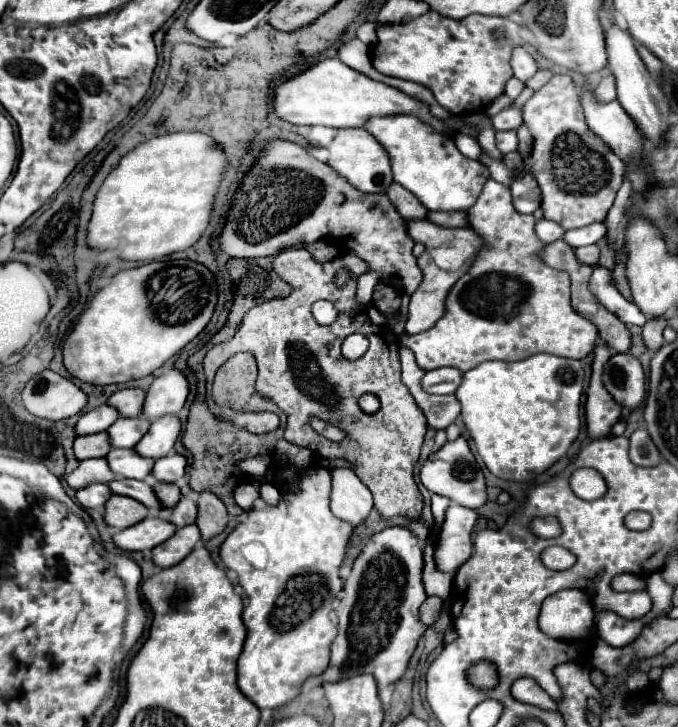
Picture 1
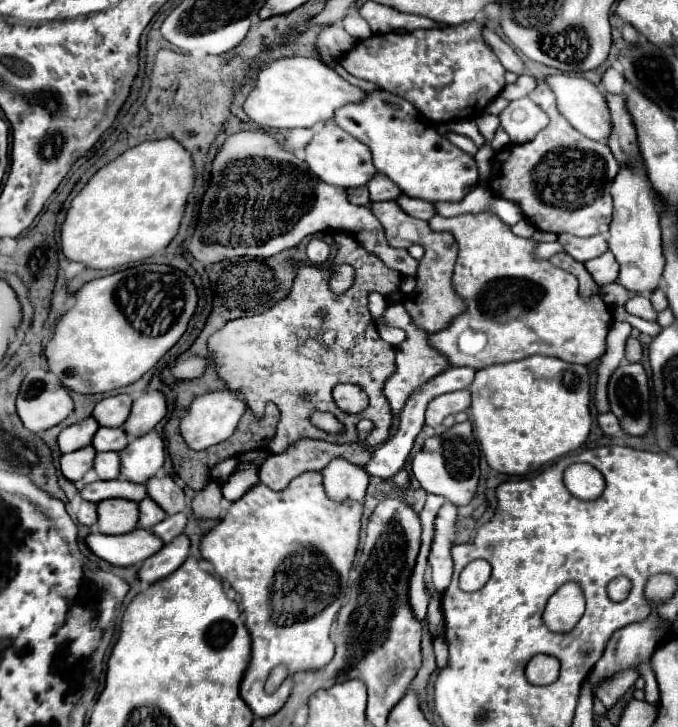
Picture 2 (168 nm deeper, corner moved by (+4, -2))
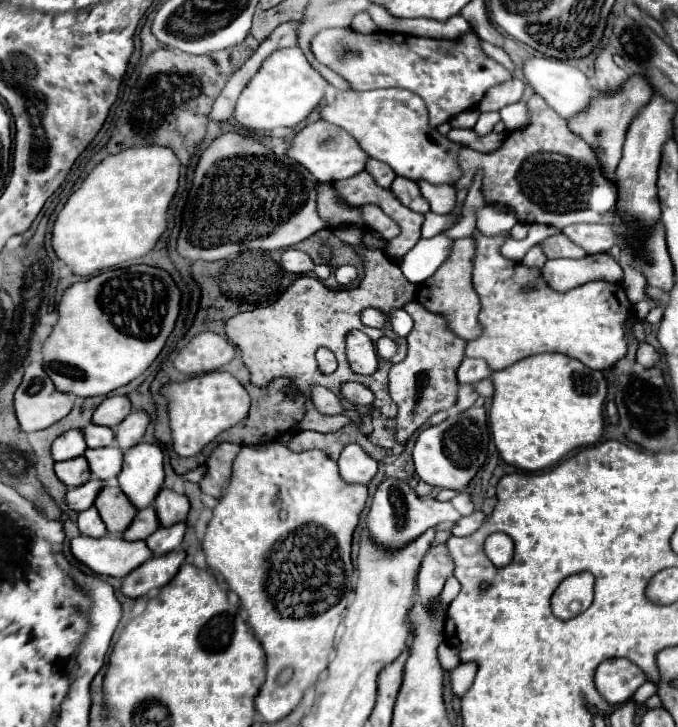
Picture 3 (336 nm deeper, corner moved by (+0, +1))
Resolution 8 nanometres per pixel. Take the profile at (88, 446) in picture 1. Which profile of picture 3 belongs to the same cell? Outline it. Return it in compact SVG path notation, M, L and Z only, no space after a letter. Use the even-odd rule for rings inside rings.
M84 457L56 463L56 465L54 465L54 473L56 473L58 479L62 479L62 483L66 483L68 487L78 487L78 485L82 485L82 483L86 483L86 481L90 479L88 463L86 463Z

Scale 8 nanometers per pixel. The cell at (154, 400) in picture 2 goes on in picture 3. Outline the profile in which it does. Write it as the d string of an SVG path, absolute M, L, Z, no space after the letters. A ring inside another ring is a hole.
M132 411L116 429L114 429L114 439L116 445L126 451L142 441L142 435L146 433L148 427L148 415L144 411Z

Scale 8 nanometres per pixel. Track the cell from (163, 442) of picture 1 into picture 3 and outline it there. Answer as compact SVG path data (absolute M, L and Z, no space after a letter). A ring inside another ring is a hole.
M138 443L124 453L124 467L118 475L120 489L136 509L154 503L164 483L164 455L158 445Z

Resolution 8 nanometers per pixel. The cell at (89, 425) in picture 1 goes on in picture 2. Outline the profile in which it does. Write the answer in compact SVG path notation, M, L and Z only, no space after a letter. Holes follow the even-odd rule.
M90 416L90 418L84 418L82 422L76 422L74 426L68 426L66 430L62 430L58 436L58 444L60 444L62 454L88 446L98 428L100 428L98 422L94 422L94 418Z

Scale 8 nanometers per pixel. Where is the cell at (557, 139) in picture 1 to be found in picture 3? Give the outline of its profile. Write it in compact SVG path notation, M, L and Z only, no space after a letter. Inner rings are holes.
M532 95L526 103L528 107L528 125L522 129L512 131L506 135L502 145L492 153L478 153L474 149L462 147L458 153L458 163L462 163L462 179L454 183L456 191L470 189L474 183L474 177L478 171L482 171L482 195L486 203L498 203L514 209L520 223L544 223L552 225L556 229L564 229L572 223L612 223L614 221L614 209L618 201L618 191L614 183L610 183L606 177L602 177L600 163L596 151L582 143L582 139L574 133L570 133L566 119L562 119L554 109L546 105L538 95Z

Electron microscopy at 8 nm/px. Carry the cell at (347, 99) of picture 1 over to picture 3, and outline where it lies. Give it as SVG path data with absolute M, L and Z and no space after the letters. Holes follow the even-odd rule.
M298 47L278 49L274 55L270 55L258 73L250 79L250 83L244 87L234 119L250 129L250 131L272 131L276 127L294 127L306 119L306 115L322 101L324 87L328 83L310 67L304 53Z

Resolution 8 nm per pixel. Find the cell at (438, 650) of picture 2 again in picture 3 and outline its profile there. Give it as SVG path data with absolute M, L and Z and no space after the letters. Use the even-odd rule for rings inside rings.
M460 663L452 673L450 673L450 683L452 683L452 691L462 697L474 681L476 675L476 665L474 663Z

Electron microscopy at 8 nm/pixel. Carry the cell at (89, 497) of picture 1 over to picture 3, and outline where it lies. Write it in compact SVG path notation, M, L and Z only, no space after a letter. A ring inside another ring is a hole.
M90 507L88 511L82 511L78 515L76 523L78 523L80 533L86 535L86 537L100 539L100 537L108 535L108 531L106 531L106 527L104 527L104 523L102 523L102 519L100 519L100 515L98 515L98 511L94 507Z

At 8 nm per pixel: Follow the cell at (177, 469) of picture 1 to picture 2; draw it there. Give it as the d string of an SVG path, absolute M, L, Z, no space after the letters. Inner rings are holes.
M160 474L150 478L150 482L146 482L148 494L154 502L158 502L166 514L176 514L176 512L184 512L186 510L186 498L184 498L184 490L174 482L172 476L168 474Z

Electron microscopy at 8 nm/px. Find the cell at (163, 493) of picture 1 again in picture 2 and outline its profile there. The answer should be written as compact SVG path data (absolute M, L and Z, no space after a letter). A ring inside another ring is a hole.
M144 498L140 502L140 528L152 528L154 524L162 522L162 518L166 518L166 512L158 504L154 504L152 498Z

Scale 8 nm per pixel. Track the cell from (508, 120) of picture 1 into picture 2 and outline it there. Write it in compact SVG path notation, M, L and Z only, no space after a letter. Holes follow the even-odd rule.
M500 126L498 130L496 130L496 134L494 134L494 140L490 142L490 146L498 152L498 150L502 150L504 146L508 146L510 144L510 136L506 134L506 130Z

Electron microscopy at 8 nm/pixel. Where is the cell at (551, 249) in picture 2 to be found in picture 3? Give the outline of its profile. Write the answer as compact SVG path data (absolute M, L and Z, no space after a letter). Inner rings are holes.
M532 247L524 255L524 259L522 259L522 265L528 265L528 267L542 267L544 263L546 263L546 257L544 257L544 253L542 253L540 247Z

